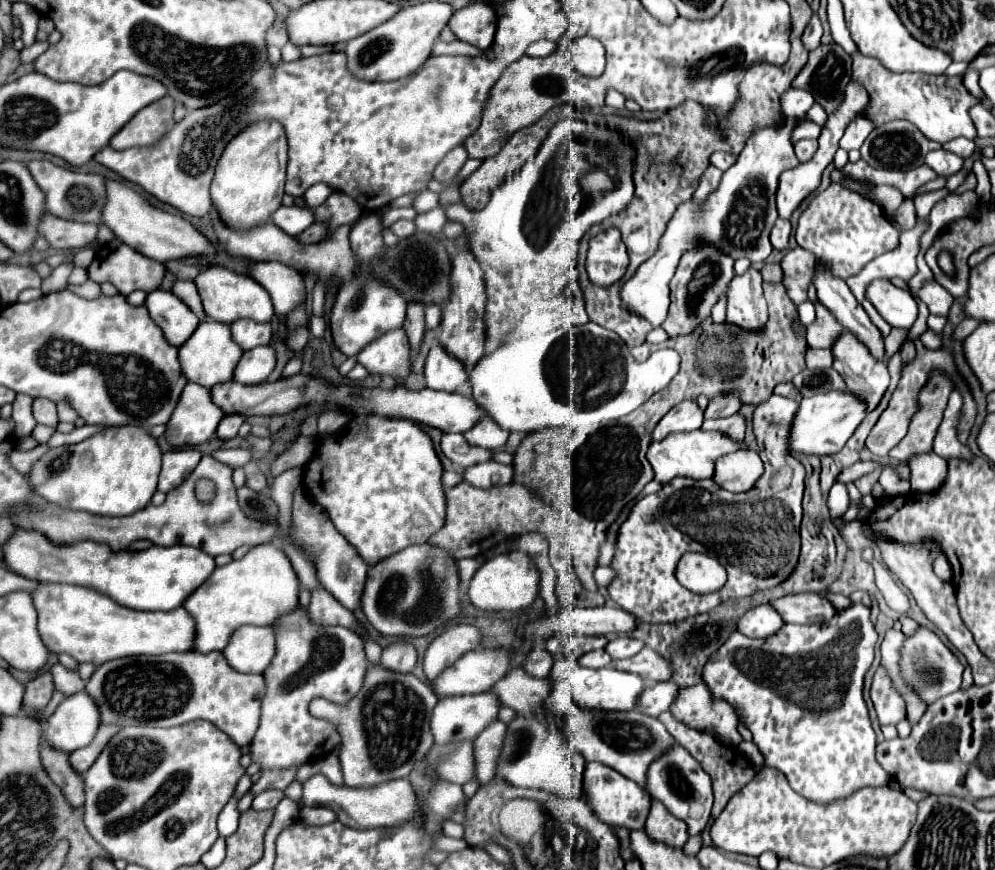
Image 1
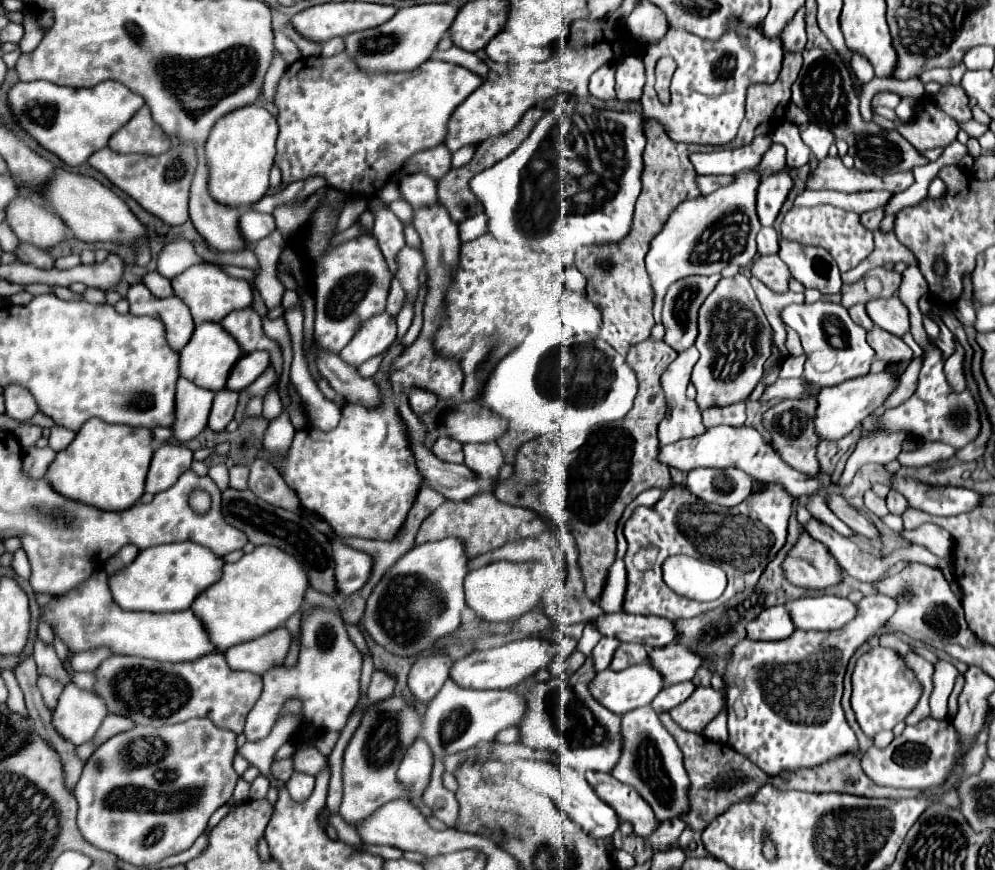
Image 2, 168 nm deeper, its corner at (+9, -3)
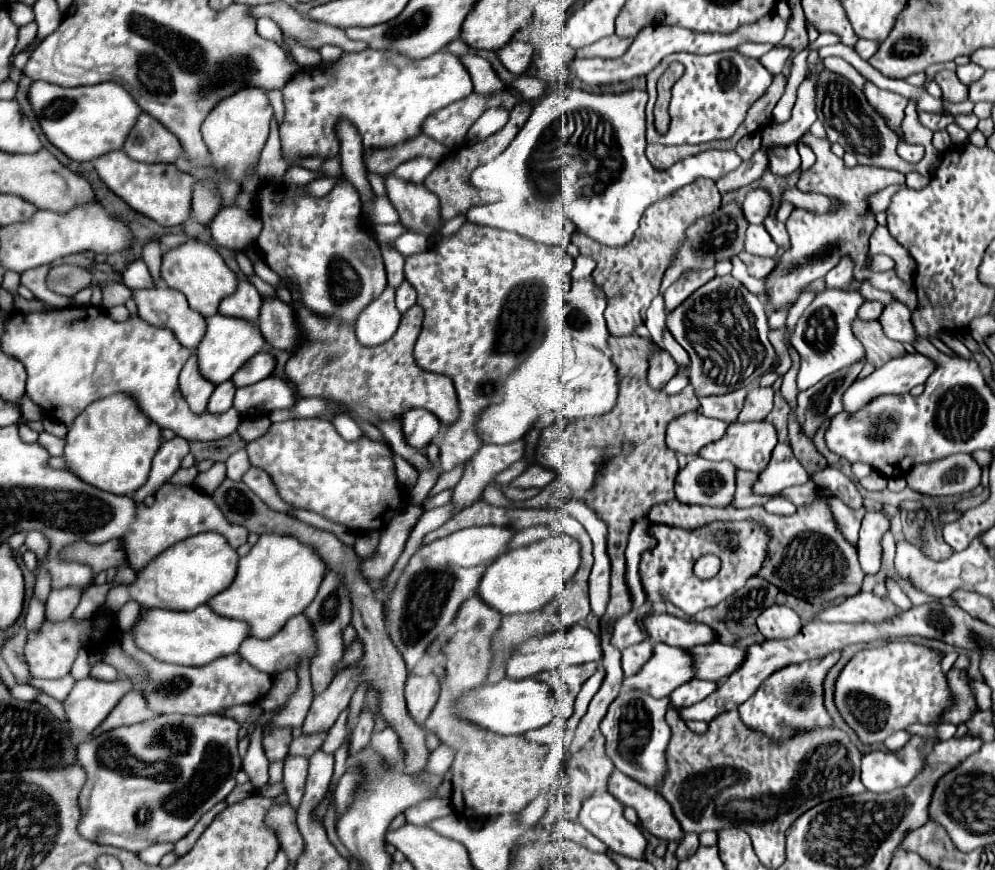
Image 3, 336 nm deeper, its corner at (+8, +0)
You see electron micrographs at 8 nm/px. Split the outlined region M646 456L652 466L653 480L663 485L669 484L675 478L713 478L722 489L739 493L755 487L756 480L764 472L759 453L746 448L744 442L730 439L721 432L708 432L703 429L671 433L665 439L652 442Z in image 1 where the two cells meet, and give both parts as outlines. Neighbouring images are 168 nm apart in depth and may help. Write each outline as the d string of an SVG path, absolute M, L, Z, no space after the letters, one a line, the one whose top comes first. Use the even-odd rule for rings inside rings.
M695 429L692 432L671 433L658 442L652 442L647 449L647 460L653 471L656 483L667 485L675 478L707 479L713 478L717 459L745 448L742 441L733 440L721 432L708 432Z
M751 448L728 453L715 463L714 482L732 493L751 490L764 472L762 462L759 453Z

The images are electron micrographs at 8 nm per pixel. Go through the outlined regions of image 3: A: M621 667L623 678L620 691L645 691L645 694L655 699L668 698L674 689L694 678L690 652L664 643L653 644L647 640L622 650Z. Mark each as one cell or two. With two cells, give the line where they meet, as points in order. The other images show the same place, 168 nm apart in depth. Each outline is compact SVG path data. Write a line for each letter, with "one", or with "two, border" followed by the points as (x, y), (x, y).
A: two, border (653, 644), (651, 655), (638, 670), (634, 674), (623, 676)

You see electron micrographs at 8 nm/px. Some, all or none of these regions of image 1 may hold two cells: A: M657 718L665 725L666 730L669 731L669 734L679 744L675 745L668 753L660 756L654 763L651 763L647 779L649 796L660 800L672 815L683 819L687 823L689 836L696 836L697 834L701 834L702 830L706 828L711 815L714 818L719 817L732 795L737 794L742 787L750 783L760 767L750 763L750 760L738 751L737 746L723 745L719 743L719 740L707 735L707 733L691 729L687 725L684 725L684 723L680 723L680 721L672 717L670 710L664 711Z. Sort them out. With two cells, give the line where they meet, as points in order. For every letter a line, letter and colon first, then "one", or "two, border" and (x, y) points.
A: two, border (679, 743), (710, 777), (713, 791), (711, 814)

